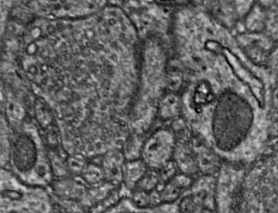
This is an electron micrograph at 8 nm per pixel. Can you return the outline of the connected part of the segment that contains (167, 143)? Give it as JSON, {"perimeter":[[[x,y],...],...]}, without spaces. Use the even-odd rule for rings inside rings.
{"perimeter":[[[167,124],[145,142],[141,158],[149,169],[160,171],[172,159],[175,144],[175,135]]]}

